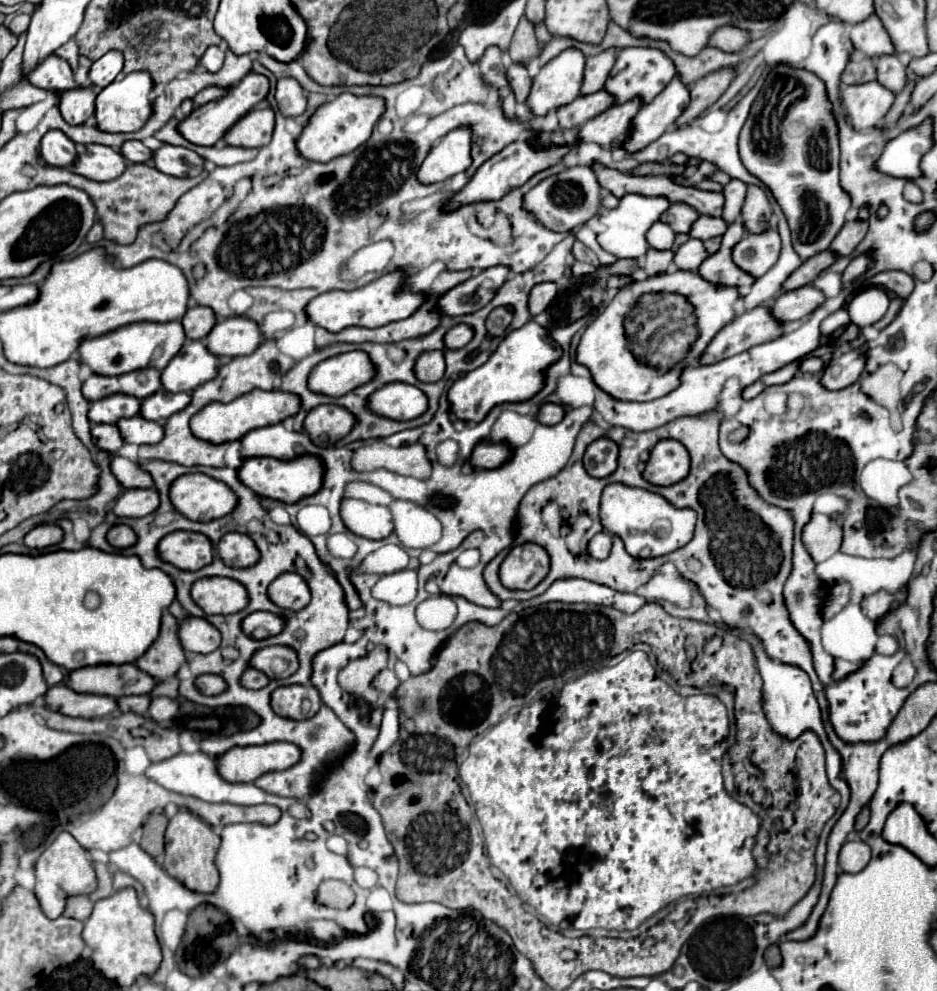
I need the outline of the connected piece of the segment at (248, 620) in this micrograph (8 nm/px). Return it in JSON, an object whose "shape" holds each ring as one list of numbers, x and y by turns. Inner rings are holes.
{"shape":[[252,612,250,616,244,618,242,630,256,640,276,636,284,630,284,618,272,612]]}

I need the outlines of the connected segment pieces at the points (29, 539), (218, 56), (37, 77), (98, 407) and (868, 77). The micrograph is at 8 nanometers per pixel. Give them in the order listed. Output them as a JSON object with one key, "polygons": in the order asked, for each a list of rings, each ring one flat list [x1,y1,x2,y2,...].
{"polygons":[[[42,524,42,526,36,526,34,530,30,530,26,534,24,544,28,548,42,550,42,548,48,548,48,546,54,546,54,544,62,542,62,538,64,538,62,528,58,528,56,524]],[[208,46,198,60,198,66,204,68,206,72,218,72,222,64,224,64,224,52,218,46]],[[50,54,46,60,42,60,32,72,28,72,28,82,44,88,44,90,72,90,76,88,72,68,66,60,62,60,56,54]],[[112,394,102,400,92,402,88,418,92,422,104,422,114,424,120,418,132,418,140,412,140,400,128,394]],[[860,58,860,60,850,60,850,64,846,66,844,74,842,74,842,82,850,84,866,84,876,80,876,62,874,58]]]}

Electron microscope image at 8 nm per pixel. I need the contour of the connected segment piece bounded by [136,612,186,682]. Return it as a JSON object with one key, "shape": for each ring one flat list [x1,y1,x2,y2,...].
{"shape":[[164,612,156,642,146,650,142,658,138,658,136,666,154,676,158,682,162,682,166,678,176,676,184,662,186,656,178,638,178,620,170,612]]}

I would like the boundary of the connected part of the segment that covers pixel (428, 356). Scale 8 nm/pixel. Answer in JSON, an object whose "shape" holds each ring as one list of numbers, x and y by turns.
{"shape":[[444,350,424,352,424,354,418,358,416,366,414,366,414,372,416,372,416,376,418,376,422,382,438,382,438,380,442,380,444,370,446,370]]}

